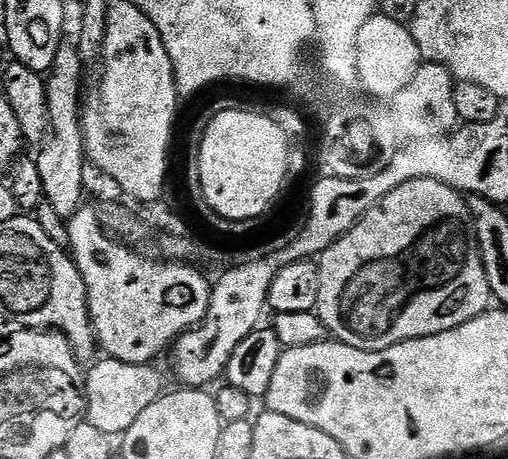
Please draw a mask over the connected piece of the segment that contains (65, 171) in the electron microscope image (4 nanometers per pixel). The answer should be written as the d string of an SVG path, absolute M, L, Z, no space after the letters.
M62 45L58 49L54 65L46 78L47 114L50 127L48 138L36 154L39 177L41 177L44 200L51 204L57 215L63 220L70 220L72 215L82 206L83 171L87 168L81 110L83 106L83 69L85 63L80 59L76 46Z

